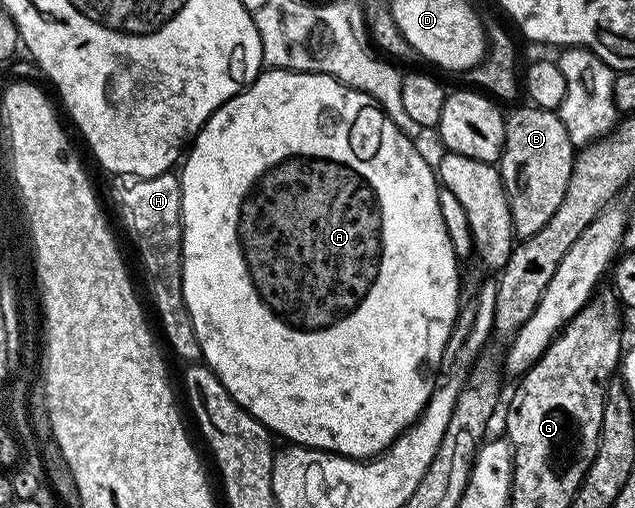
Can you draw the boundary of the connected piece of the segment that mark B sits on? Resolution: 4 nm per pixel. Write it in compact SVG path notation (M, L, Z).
M531 103L525 106L525 109L516 109L507 114L504 122L504 150L498 162L499 168L504 171L520 169L517 173L509 172L506 177L512 231L520 239L542 231L542 227L550 223L550 215L558 211L566 195L572 164L576 162L577 155L559 112L538 109Z

